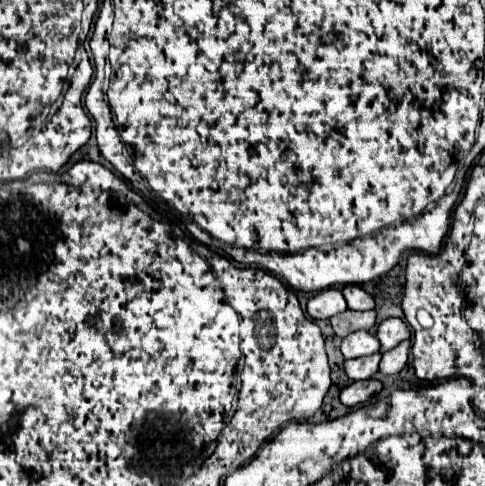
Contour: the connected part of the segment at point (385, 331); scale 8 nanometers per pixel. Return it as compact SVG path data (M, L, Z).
M392 317L392 319L386 319L386 321L382 321L378 325L376 339L380 341L380 353L386 353L392 347L400 345L402 341L410 339L410 329L408 329L408 325L402 319Z

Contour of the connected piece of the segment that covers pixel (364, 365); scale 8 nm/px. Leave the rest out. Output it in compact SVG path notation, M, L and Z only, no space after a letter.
M374 353L374 355L344 361L344 371L350 381L362 381L362 379L370 379L378 371L378 363L380 363L380 355Z

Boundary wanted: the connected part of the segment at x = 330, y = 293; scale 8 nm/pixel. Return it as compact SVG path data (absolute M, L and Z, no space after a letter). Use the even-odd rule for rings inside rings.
M338 289L322 291L322 293L314 295L312 299L308 299L308 305L306 305L306 311L312 319L330 319L332 315L346 311L346 309L348 309L346 299L344 299L342 291L338 291Z

